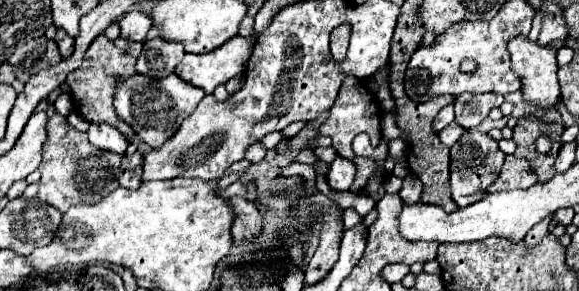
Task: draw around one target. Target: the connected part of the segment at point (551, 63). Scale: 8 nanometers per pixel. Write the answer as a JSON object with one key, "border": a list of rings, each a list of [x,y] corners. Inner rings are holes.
{"border":[[[516,36],[514,40],[510,40],[508,50],[510,50],[510,56],[512,56],[512,68],[522,78],[524,98],[528,102],[544,108],[544,110],[550,110],[550,106],[554,106],[560,100],[560,84],[558,84],[558,78],[556,78],[558,48],[552,46],[552,44],[540,46],[536,40],[530,40],[528,36]]]}

